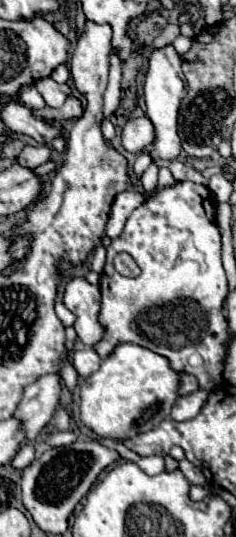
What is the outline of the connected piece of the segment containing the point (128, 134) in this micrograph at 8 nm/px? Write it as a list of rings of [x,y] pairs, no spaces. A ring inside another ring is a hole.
[[[147,117],[129,119],[121,129],[121,143],[131,153],[141,153],[153,141],[155,141],[155,129]]]

